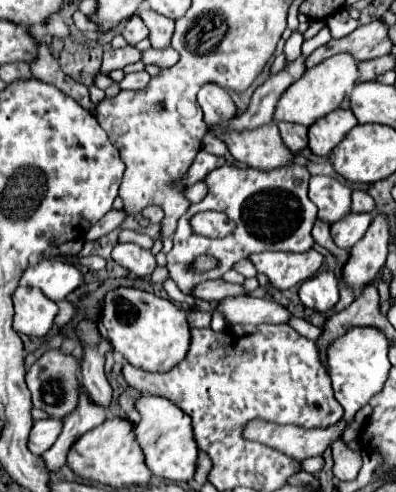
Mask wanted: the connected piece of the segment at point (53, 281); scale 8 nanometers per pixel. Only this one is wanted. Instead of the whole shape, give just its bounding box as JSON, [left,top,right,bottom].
[20,260,82,300]

